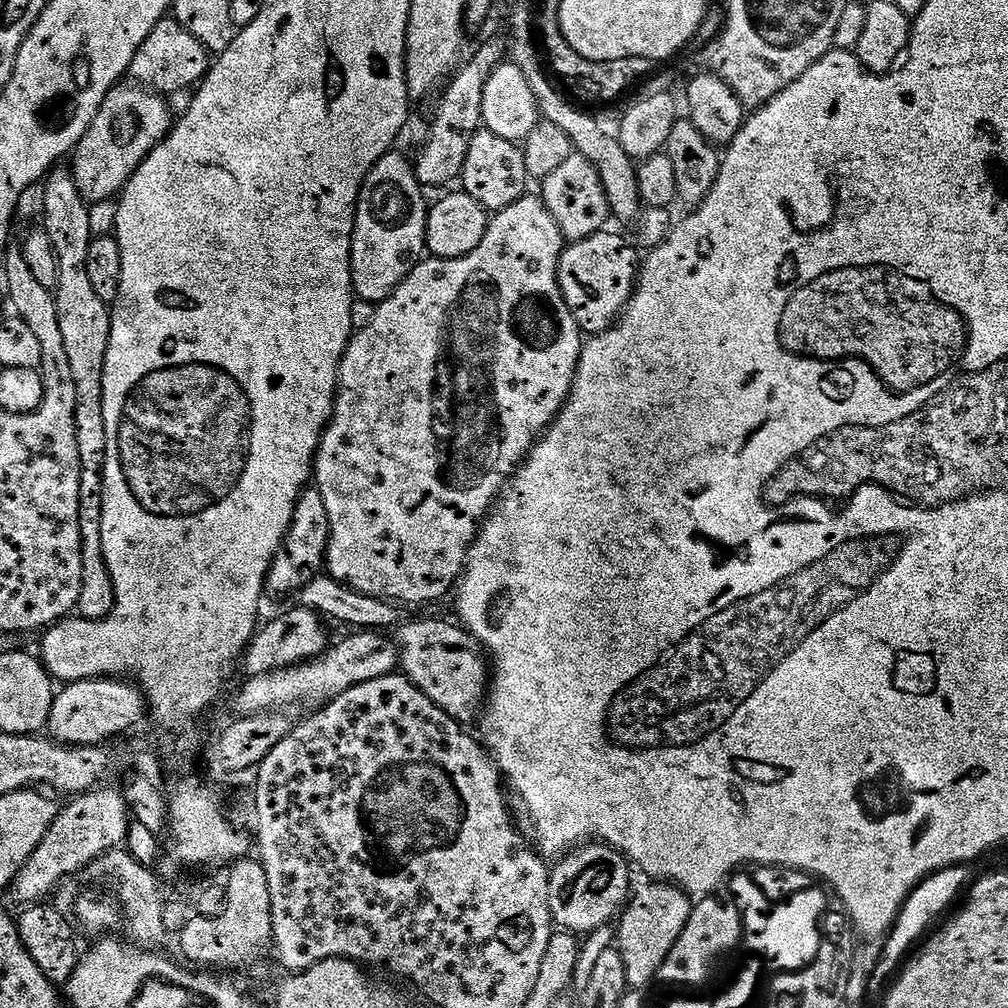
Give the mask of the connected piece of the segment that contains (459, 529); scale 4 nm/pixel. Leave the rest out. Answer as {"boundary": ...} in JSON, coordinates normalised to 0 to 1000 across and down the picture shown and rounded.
{"boundary":[[[521,192],[514,200],[491,211],[484,219],[478,240],[465,254],[449,258],[418,258],[388,294],[377,299],[370,309],[374,310],[370,312],[369,318],[345,338],[345,346],[341,348],[337,360],[333,404],[329,407],[329,416],[325,418],[325,424],[317,435],[317,445],[313,448],[312,483],[318,488],[326,511],[324,570],[346,579],[359,589],[396,597],[401,601],[425,599],[428,595],[438,594],[451,581],[464,556],[464,547],[469,547],[472,533],[496,489],[500,487],[500,481],[520,459],[533,436],[544,428],[563,398],[575,358],[577,330],[556,287],[556,254],[561,248],[562,239],[554,228],[554,220],[546,216],[546,208],[542,208],[539,197],[535,193],[528,193]]]}

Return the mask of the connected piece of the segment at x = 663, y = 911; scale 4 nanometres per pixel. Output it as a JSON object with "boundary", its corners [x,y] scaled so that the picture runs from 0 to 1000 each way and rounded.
{"boundary":[[[643,875],[640,881],[632,885],[630,882],[613,913],[613,941],[620,955],[624,981],[639,982],[648,975],[654,959],[682,919],[688,900],[684,886],[670,877]]]}

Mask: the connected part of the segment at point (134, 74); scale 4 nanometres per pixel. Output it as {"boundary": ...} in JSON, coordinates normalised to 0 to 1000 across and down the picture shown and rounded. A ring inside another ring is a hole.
{"boundary":[[[164,18],[157,22],[157,26],[153,26],[153,30],[149,30],[149,38],[145,38],[145,42],[141,42],[137,54],[133,54],[129,75],[136,84],[156,93],[168,93],[167,91],[179,91],[182,87],[188,86],[188,88],[189,88],[191,85],[197,84],[206,74],[207,66],[208,53],[205,48],[200,46],[200,42],[196,42],[196,38],[192,38],[192,34],[188,34],[188,30],[182,28],[174,18]]]}

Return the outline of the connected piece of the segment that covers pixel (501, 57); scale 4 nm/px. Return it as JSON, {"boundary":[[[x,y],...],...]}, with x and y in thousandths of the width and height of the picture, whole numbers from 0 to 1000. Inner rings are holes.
{"boundary":[[[484,40],[462,60],[459,61],[460,68],[458,63],[455,70],[443,80],[444,88],[433,107],[433,116],[429,119],[425,140],[422,141],[417,156],[412,156],[411,159],[413,175],[425,188],[435,186],[436,183],[444,183],[451,175],[453,178],[459,172],[466,141],[470,133],[478,127],[478,93],[482,89],[482,81],[486,81],[486,73],[490,73],[492,66],[502,60],[501,41]]]}

